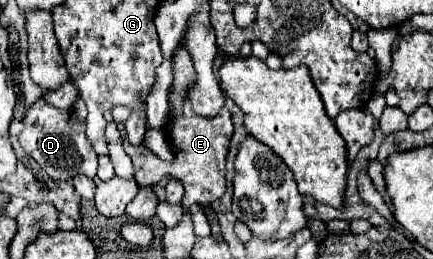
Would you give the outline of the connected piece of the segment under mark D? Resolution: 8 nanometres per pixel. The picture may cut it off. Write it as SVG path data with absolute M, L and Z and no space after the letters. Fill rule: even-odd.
M39 100L27 110L23 122L25 130L19 134L19 144L49 174L49 178L53 178L55 182L69 182L71 178L75 178L75 174L85 174L89 178L95 176L95 150L85 136L85 124L77 122L73 112L57 110L45 104L45 100Z

